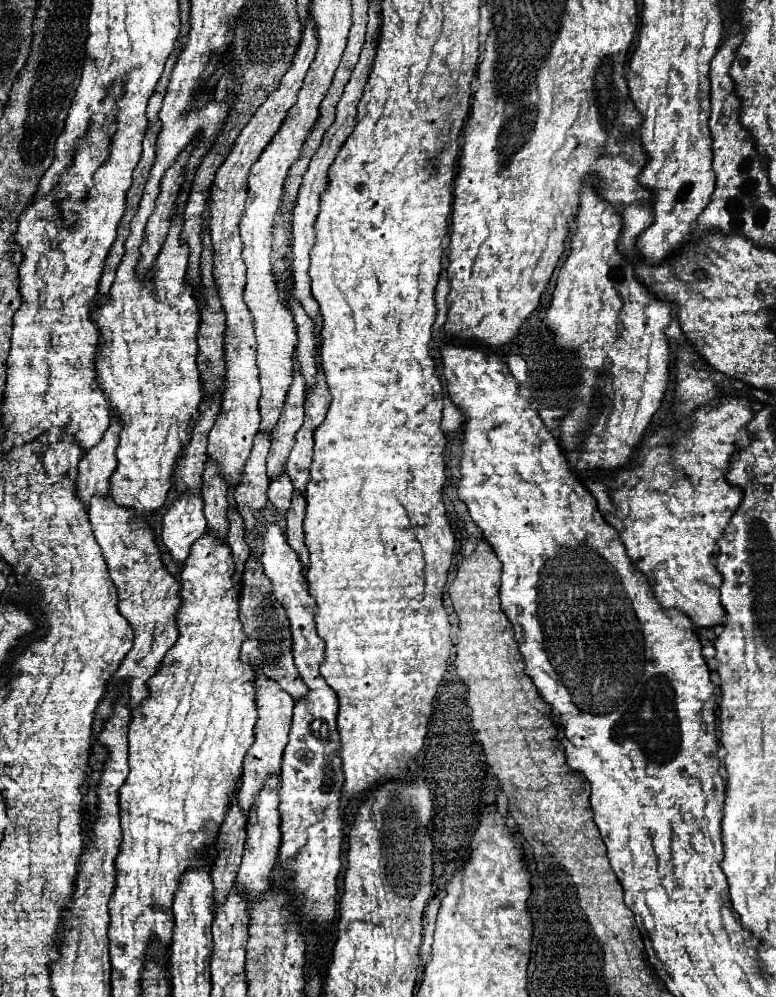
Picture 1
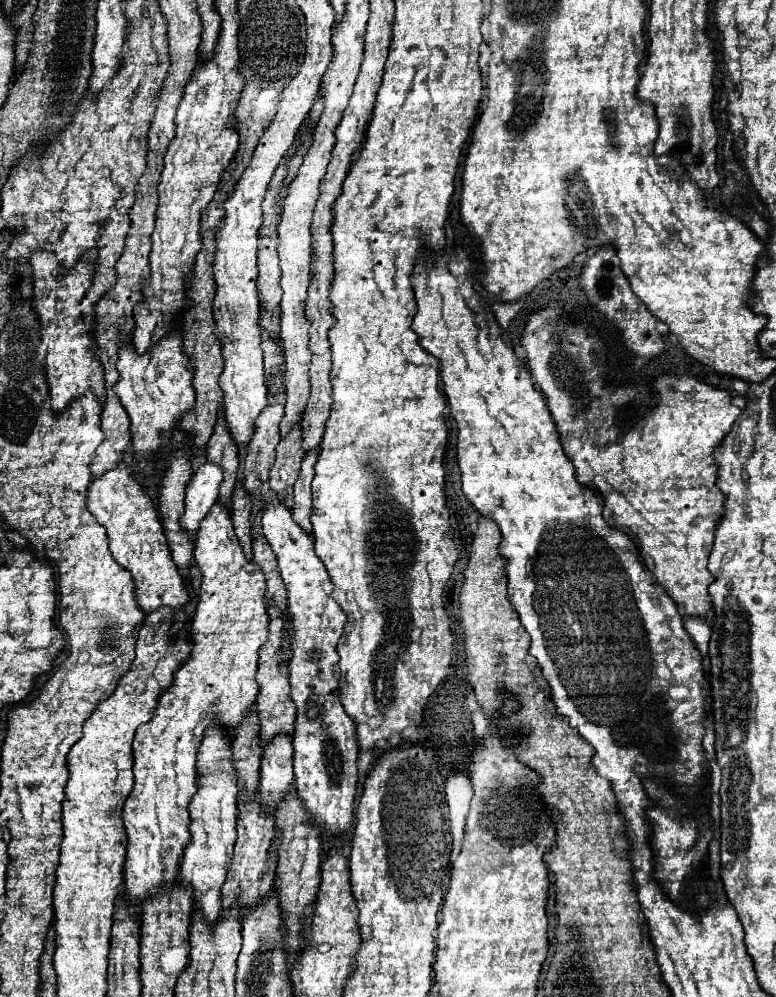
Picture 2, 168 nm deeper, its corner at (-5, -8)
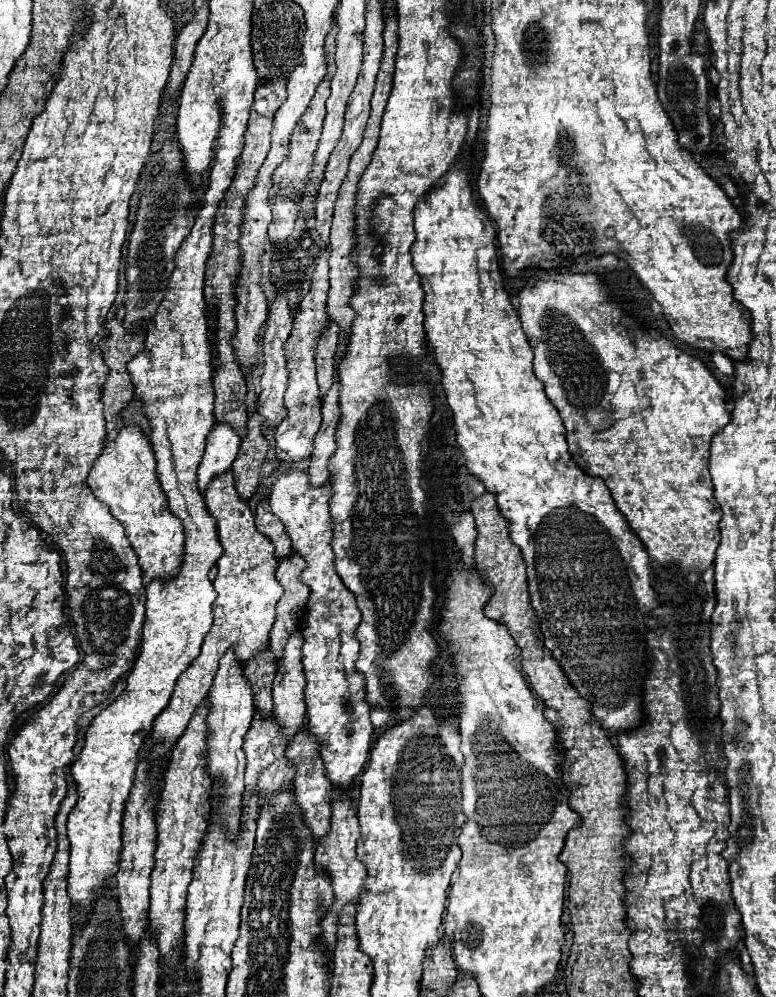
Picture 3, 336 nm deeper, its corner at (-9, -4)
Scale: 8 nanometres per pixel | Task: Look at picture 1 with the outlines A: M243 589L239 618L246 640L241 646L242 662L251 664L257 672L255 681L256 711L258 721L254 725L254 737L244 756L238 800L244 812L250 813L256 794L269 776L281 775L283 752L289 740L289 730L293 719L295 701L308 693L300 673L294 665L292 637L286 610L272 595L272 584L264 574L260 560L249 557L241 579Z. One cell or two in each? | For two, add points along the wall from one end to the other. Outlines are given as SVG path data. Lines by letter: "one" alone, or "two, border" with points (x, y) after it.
A: two, border (257, 672), (262, 672), (273, 679), (295, 700)

